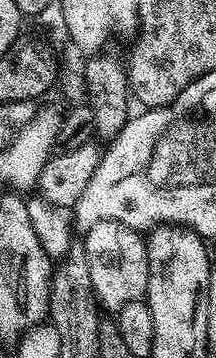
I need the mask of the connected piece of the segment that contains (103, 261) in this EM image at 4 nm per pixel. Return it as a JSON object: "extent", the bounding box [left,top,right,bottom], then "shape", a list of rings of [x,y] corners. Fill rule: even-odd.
{"extent":[83,219,149,311],"shape":[[[114,219],[95,224],[83,235],[87,264],[91,268],[91,284],[97,293],[98,303],[106,311],[119,311],[123,304],[139,302],[146,297],[149,283],[146,241],[146,235],[142,231],[133,230],[127,224],[116,222]]]}

